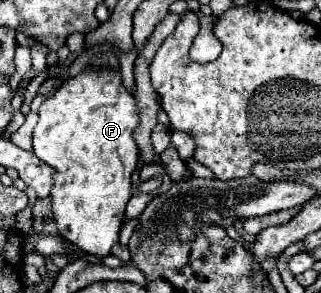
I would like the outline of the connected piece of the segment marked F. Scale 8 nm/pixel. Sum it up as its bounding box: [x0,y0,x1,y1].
[33,68,139,256]

